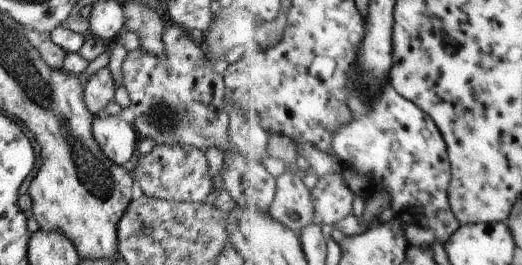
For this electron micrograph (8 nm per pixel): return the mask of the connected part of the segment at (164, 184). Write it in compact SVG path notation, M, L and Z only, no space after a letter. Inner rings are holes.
M167 144L154 146L149 154L139 155L131 176L147 196L175 200L175 202L203 203L215 189L209 174L206 153L195 147L167 146Z

